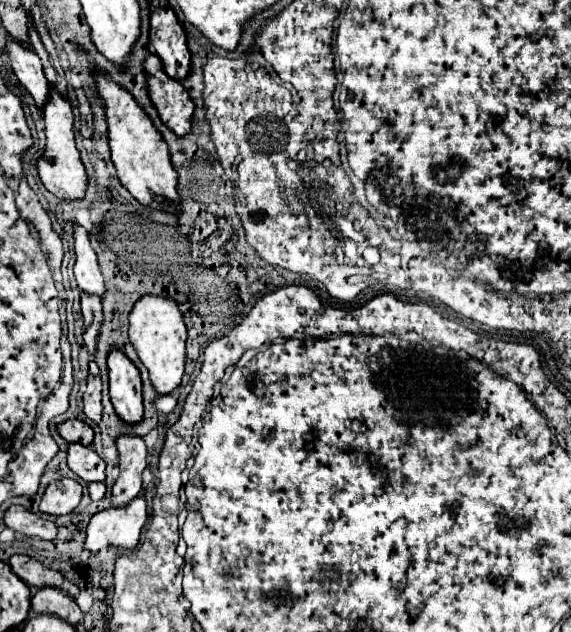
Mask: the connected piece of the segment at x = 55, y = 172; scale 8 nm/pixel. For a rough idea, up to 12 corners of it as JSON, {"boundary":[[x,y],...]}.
{"boundary":[[52,85],[36,165],[58,199],[82,199],[88,179],[72,105]]}

